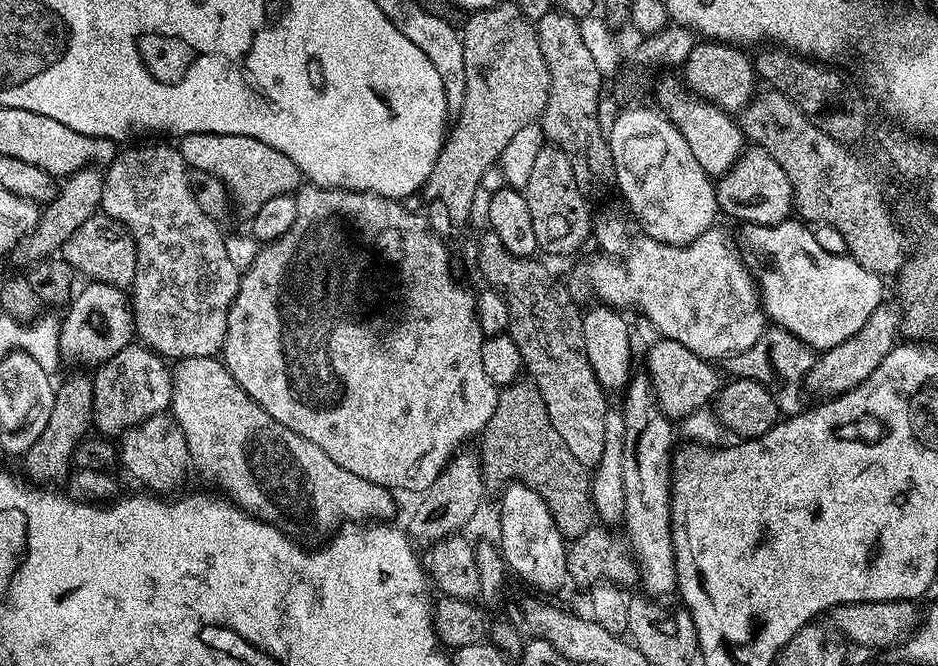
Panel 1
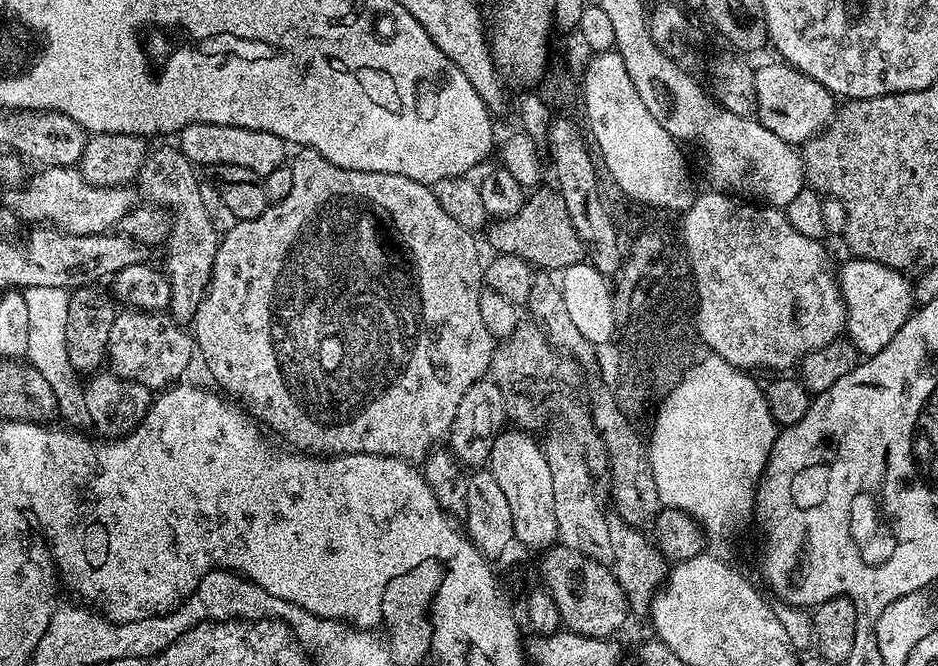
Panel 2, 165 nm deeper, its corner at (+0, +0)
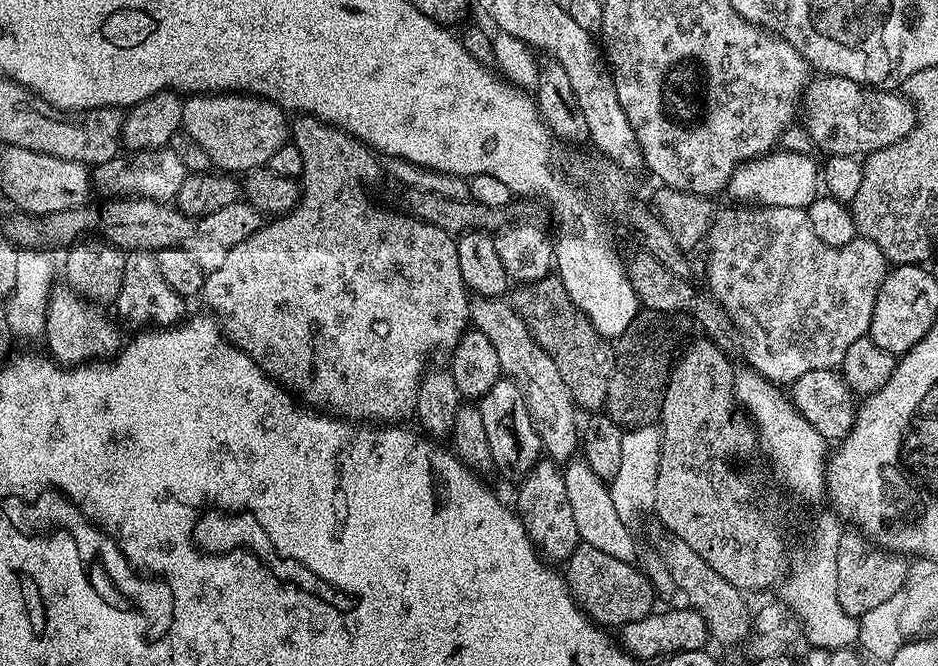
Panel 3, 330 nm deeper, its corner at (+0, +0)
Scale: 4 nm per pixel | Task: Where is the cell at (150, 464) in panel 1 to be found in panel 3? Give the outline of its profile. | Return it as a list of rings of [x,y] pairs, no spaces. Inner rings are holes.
[[[57,283],[53,287],[51,298],[48,299],[43,335],[46,341],[48,340],[47,351],[52,359],[65,366],[75,366],[85,362],[107,362],[113,359],[122,347],[121,325],[104,312],[107,311],[101,305],[82,299],[73,288],[68,287],[67,283]]]

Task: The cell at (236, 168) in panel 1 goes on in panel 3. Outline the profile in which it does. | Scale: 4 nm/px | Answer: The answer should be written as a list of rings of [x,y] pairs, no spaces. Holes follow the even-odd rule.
[[[239,92],[189,95],[182,106],[180,127],[191,138],[197,140],[217,169],[229,174],[247,174],[254,168],[267,166],[270,158],[274,158],[278,149],[290,140],[290,120],[285,109],[279,108],[272,100],[263,100],[261,96],[250,96]]]

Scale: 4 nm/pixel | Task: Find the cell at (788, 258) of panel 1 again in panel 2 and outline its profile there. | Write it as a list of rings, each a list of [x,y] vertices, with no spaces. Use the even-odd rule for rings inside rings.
[[[848,258],[838,268],[840,296],[846,313],[846,336],[852,341],[857,353],[867,358],[878,354],[902,330],[914,311],[914,284],[905,273],[896,268],[882,266],[873,260]]]

